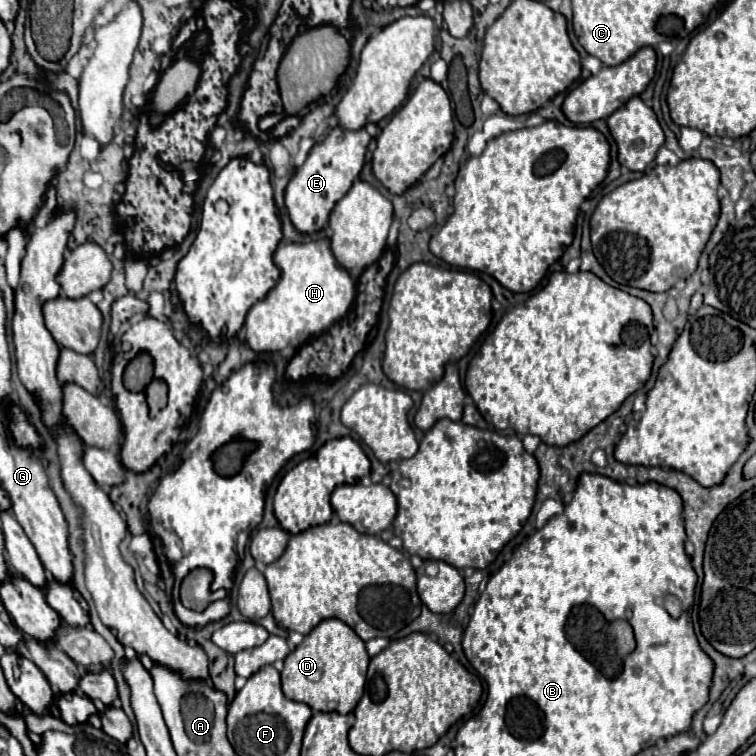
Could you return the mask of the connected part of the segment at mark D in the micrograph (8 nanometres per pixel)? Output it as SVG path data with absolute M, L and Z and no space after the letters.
M341 619L321 621L287 657L281 671L283 695L307 703L313 711L351 713L363 695L369 655L365 643Z

